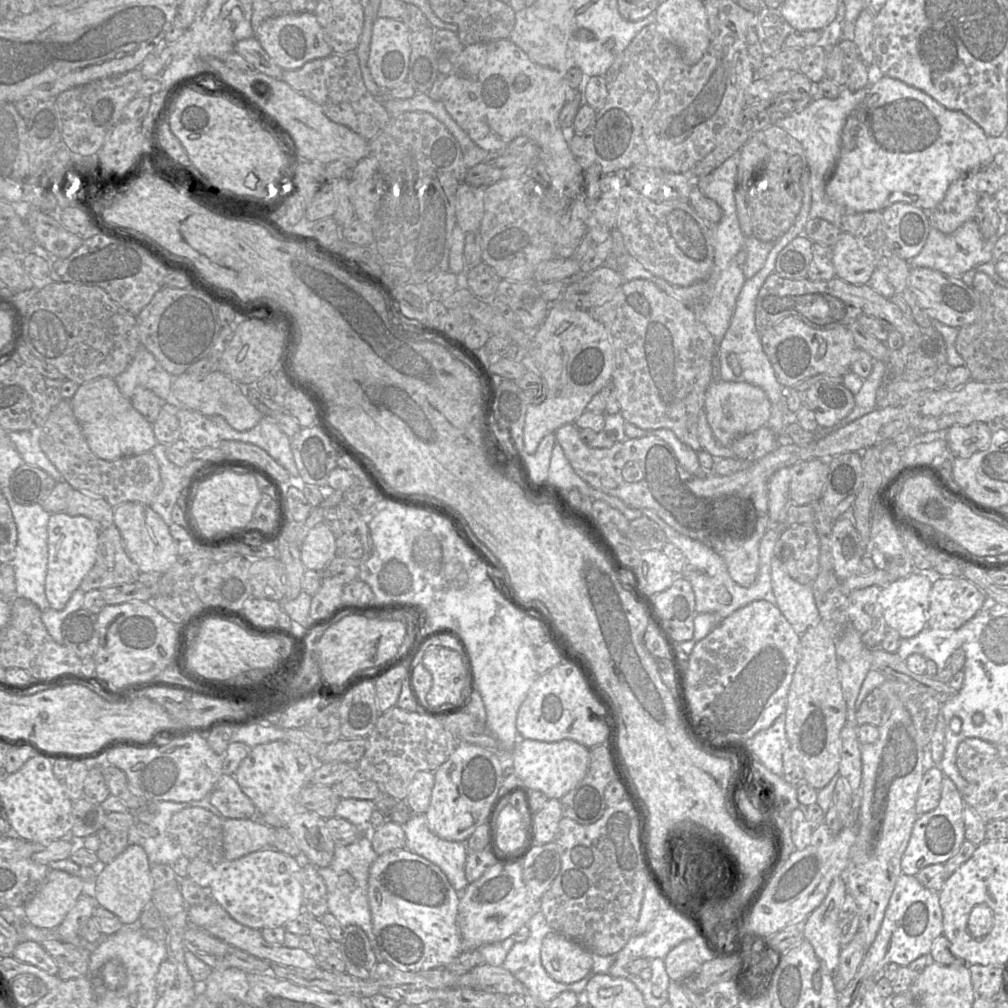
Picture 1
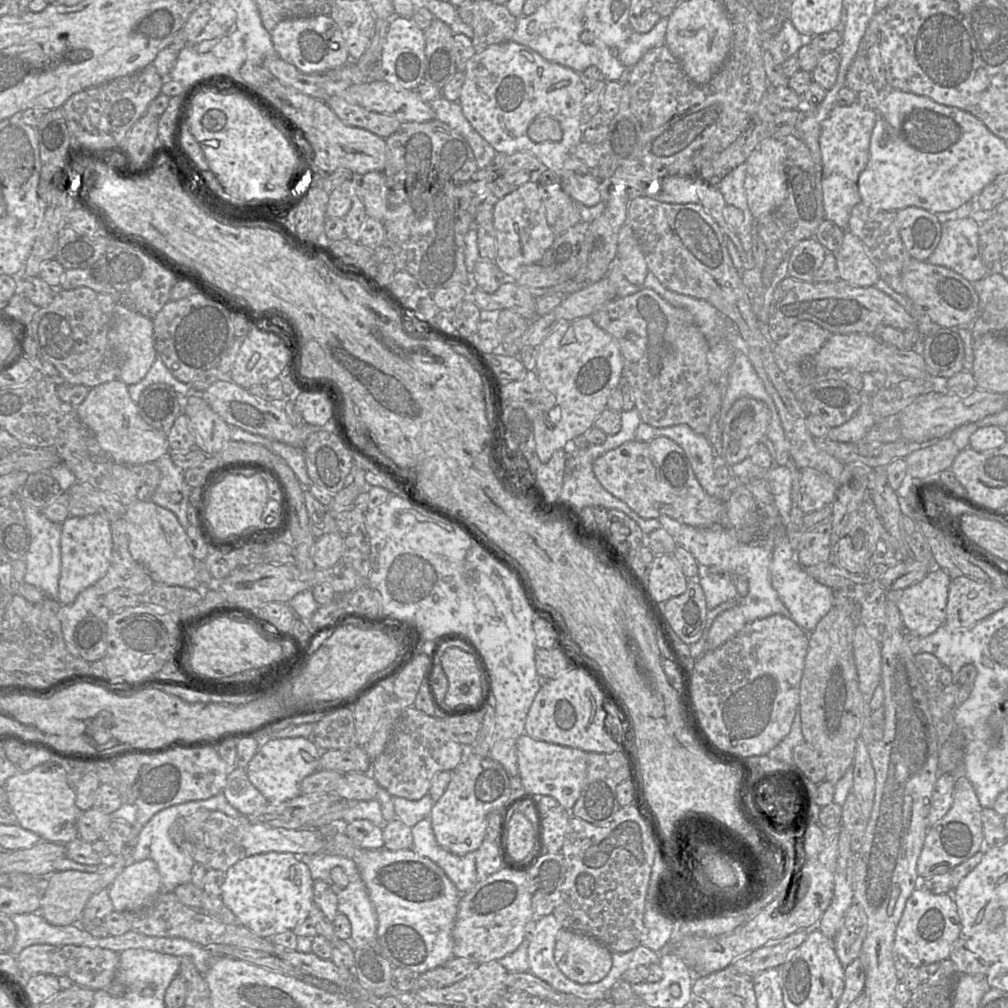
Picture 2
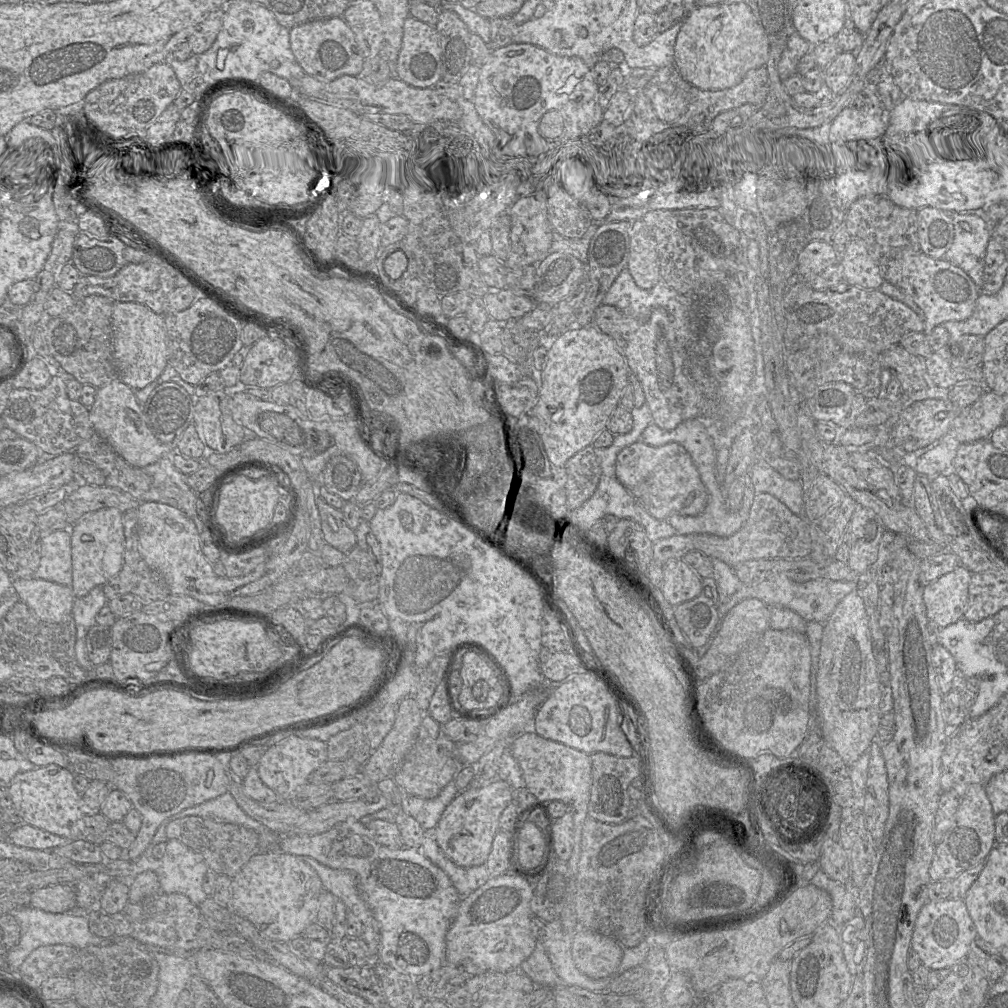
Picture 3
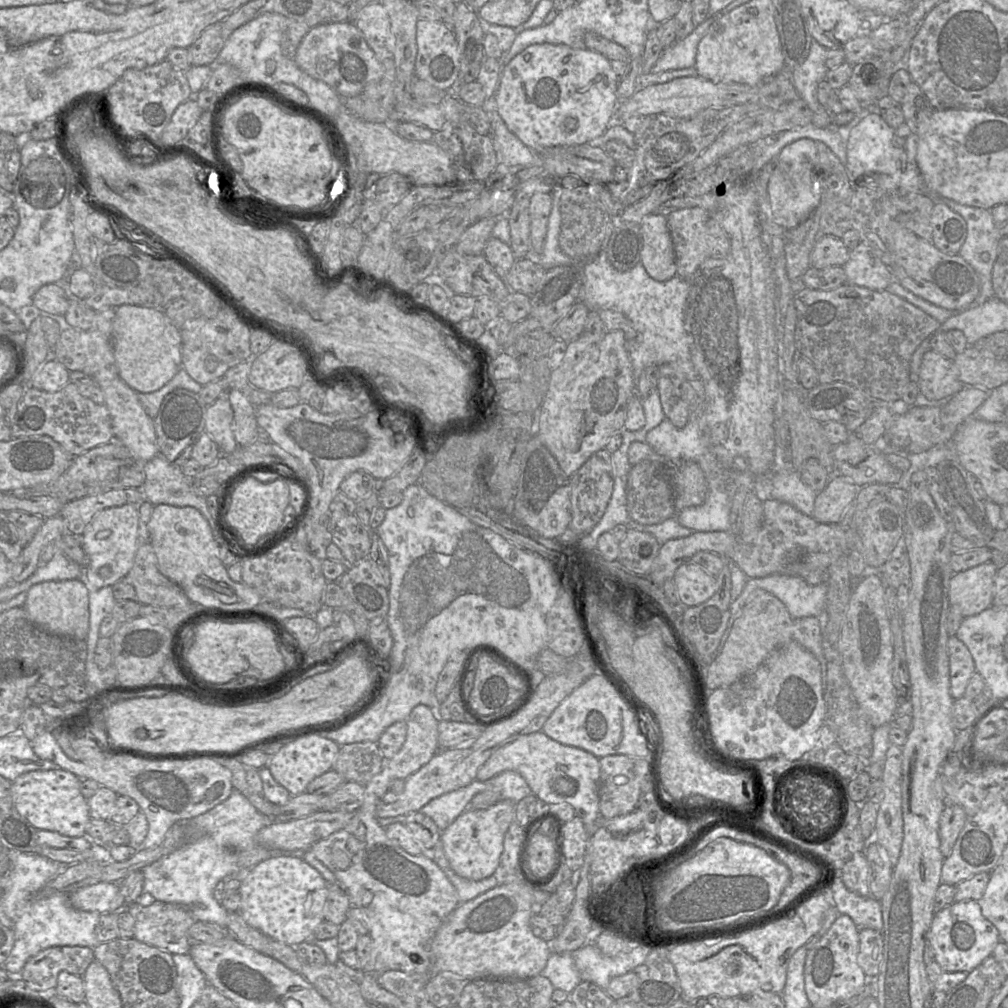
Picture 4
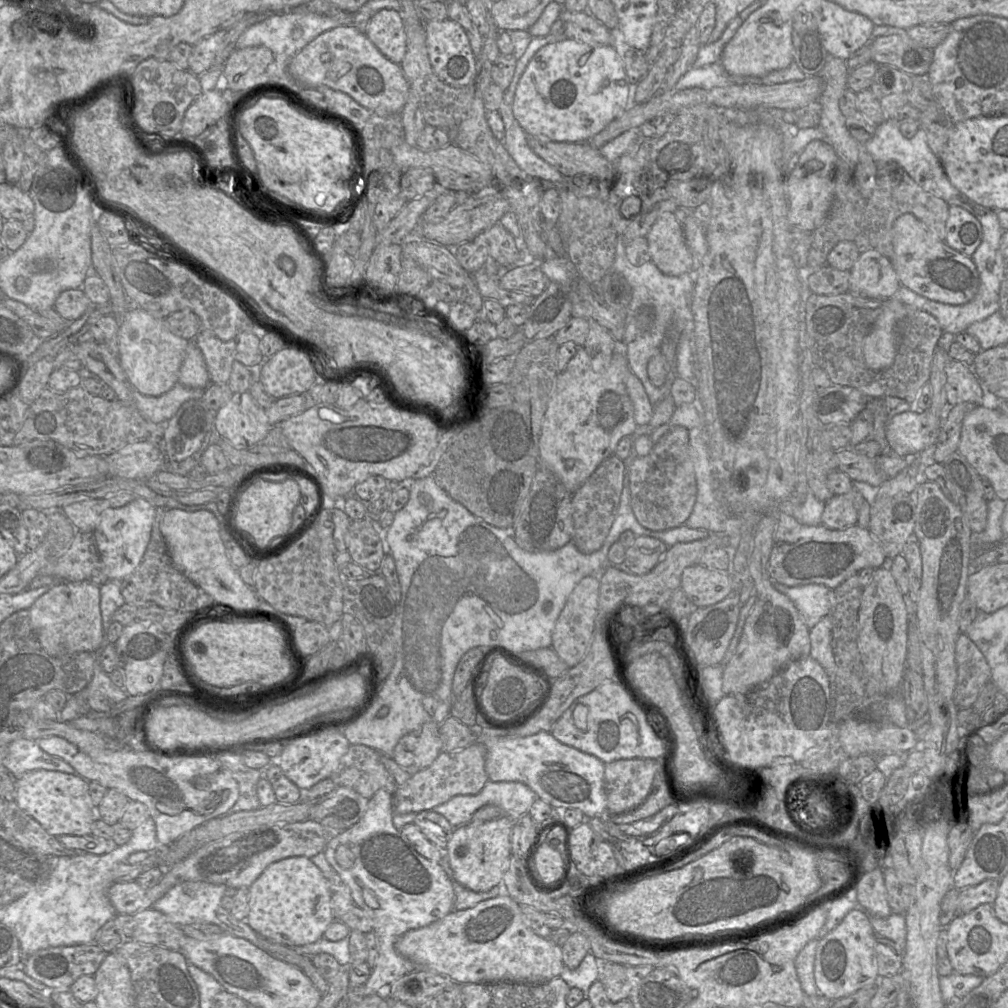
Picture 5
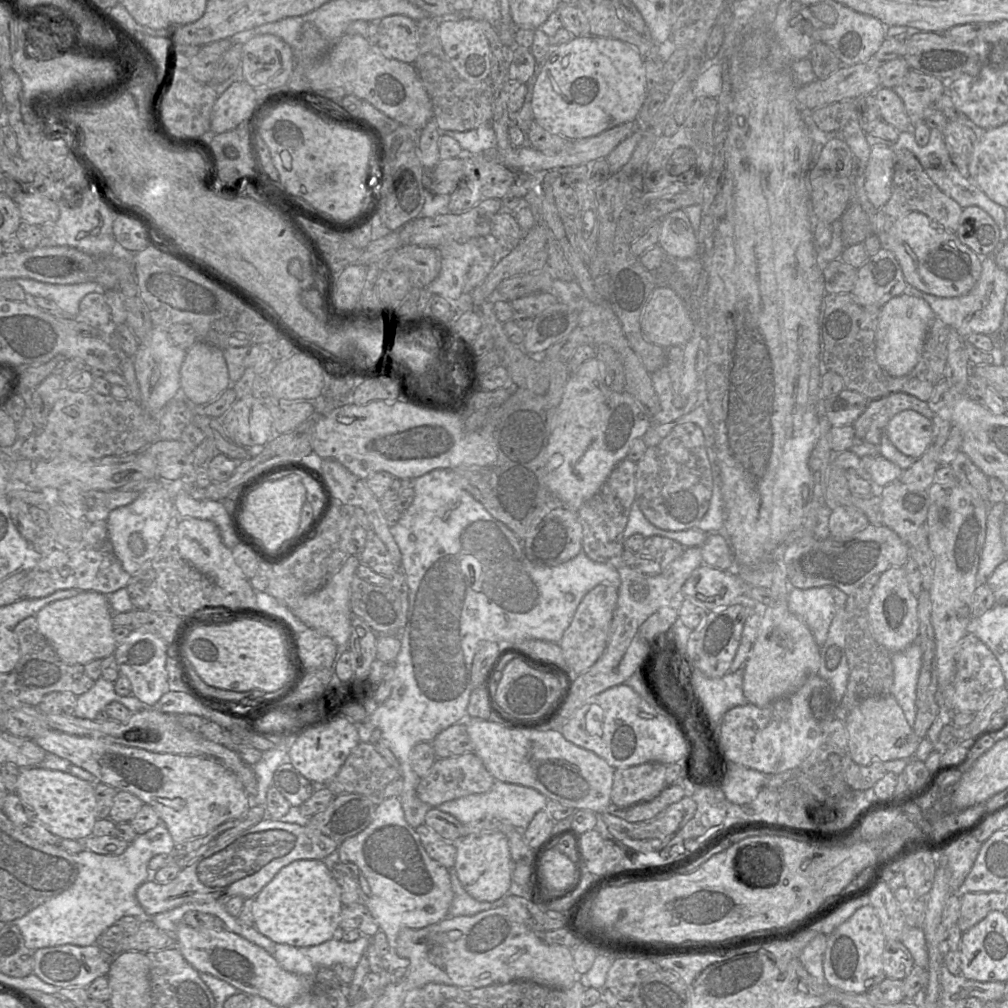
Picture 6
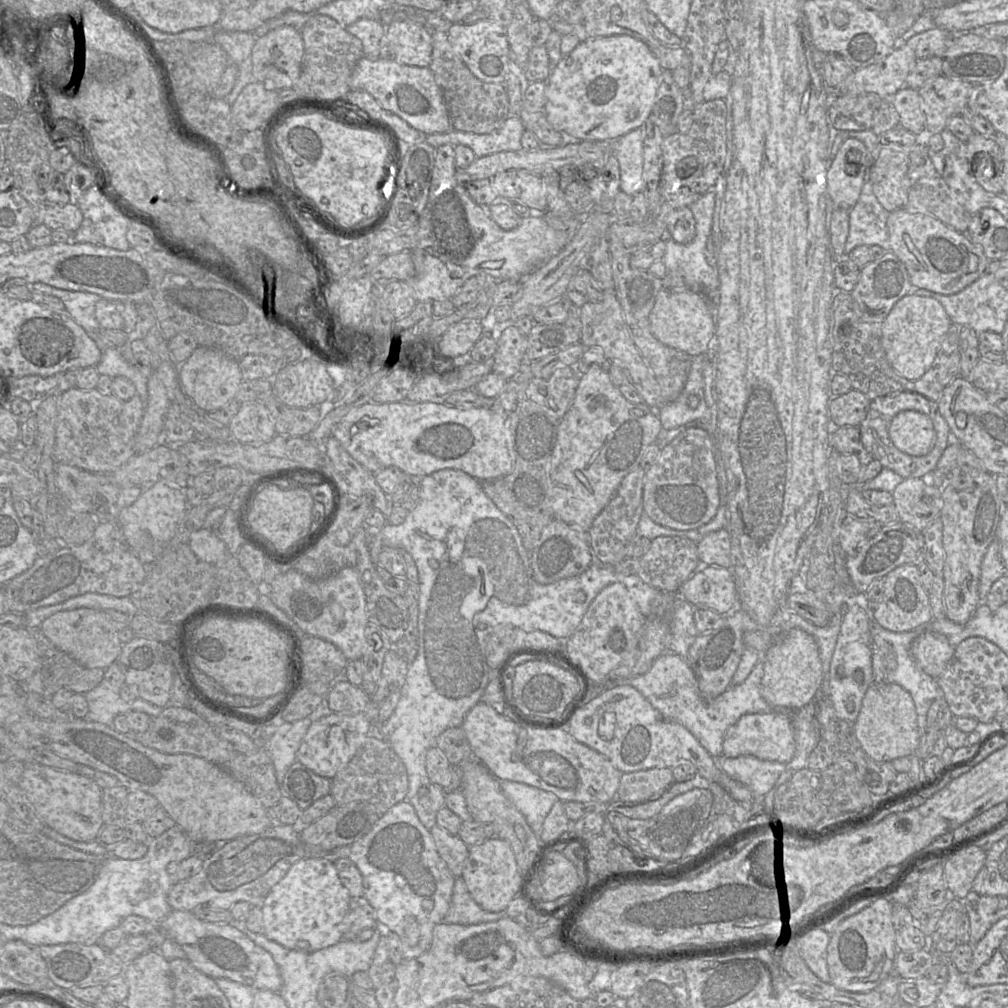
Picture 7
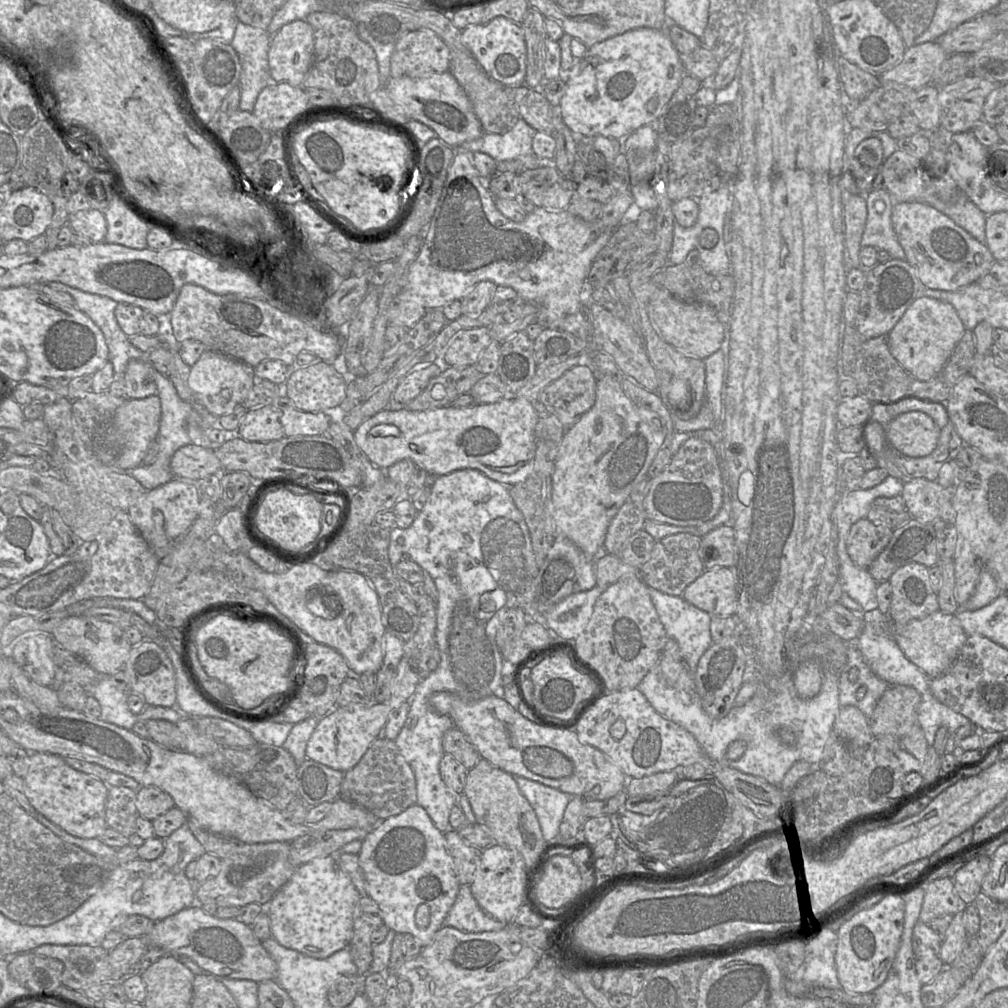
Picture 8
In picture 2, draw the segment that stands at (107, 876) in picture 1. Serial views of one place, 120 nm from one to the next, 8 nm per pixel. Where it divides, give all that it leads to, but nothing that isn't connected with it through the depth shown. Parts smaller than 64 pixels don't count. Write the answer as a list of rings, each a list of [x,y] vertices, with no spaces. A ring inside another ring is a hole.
[[[151,859],[129,862],[107,888],[115,911],[133,912],[150,904],[161,892],[161,878]]]

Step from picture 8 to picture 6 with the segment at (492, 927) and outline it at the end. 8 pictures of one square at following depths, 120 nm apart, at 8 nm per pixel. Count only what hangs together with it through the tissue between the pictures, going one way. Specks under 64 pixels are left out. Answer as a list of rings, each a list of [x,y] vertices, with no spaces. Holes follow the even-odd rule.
[[[455,868],[449,869],[453,900],[447,916],[472,916],[485,910],[490,910],[505,905],[505,897],[493,902],[482,902],[471,897],[462,886]]]

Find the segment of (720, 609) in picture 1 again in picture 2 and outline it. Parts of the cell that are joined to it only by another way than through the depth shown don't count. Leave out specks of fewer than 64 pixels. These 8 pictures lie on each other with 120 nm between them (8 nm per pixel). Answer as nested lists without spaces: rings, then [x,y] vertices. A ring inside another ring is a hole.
[[[666,515],[659,516],[657,520],[660,522],[662,528],[671,535],[677,545],[682,546],[696,559],[698,563],[698,575],[692,579],[701,586],[708,610],[715,608],[723,602],[737,598],[738,592],[733,583],[734,578],[747,578],[748,592],[744,597],[739,597],[742,614],[747,622],[775,614],[790,617],[789,611],[772,586],[770,575],[770,564],[772,562],[771,546],[766,544],[745,544],[738,539],[736,533],[730,528],[721,526],[711,526],[707,528],[694,527],[680,523]]]

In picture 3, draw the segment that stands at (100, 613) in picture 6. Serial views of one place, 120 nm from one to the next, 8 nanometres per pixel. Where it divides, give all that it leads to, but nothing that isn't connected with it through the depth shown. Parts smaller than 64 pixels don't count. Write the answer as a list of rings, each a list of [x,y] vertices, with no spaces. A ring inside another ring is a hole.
[[[13,578],[11,590],[46,623],[58,623],[69,617],[76,599],[70,586],[43,579]]]

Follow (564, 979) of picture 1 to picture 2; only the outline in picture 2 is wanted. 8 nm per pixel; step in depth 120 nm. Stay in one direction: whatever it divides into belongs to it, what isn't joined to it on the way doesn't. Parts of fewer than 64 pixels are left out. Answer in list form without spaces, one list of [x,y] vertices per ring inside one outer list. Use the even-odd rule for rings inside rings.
[[[561,929],[556,937],[554,960],[567,978],[590,984],[607,976],[612,967],[612,951],[587,934]]]

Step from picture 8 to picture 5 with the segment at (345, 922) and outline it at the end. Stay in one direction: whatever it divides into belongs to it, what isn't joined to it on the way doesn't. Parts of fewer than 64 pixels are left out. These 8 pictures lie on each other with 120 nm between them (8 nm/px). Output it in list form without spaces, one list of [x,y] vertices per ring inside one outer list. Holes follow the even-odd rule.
[[[295,856],[272,863],[248,888],[248,892],[249,912],[246,922],[258,934],[277,944],[291,948],[314,943],[323,938],[328,926],[335,921],[327,878],[308,857]]]

